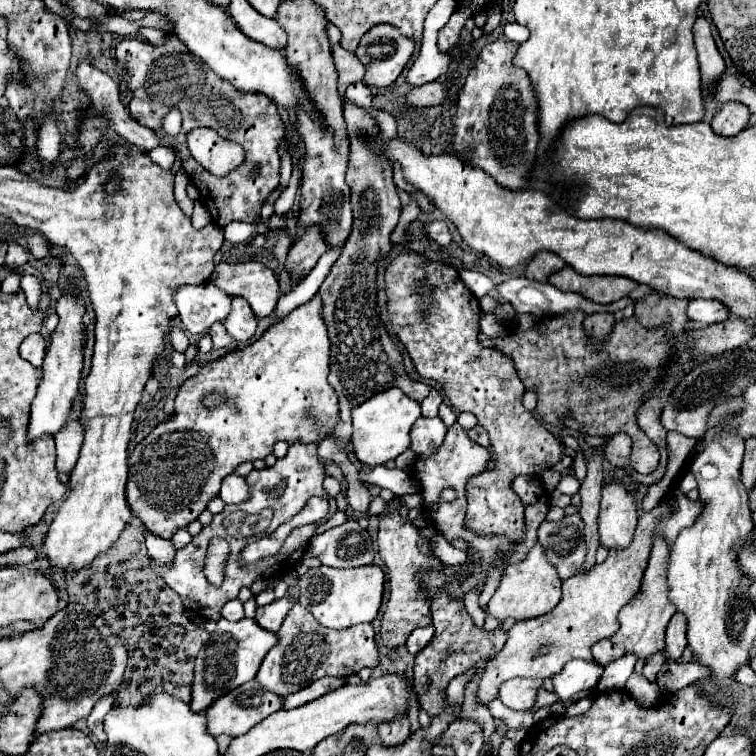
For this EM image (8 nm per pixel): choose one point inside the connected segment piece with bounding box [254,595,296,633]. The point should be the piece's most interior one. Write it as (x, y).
(270, 617)

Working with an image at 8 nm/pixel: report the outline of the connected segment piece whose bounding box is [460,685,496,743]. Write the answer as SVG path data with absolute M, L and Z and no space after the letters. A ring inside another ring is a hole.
M466 685L464 687L464 701L460 705L460 719L464 721L474 721L480 725L482 729L482 735L484 735L484 741L488 743L492 733L496 731L496 725L494 725L494 717L490 715L488 707L484 707L482 703L478 703L478 685Z

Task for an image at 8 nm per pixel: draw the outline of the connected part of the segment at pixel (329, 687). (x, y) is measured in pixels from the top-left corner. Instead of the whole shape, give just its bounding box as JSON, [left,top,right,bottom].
[284,677,344,709]

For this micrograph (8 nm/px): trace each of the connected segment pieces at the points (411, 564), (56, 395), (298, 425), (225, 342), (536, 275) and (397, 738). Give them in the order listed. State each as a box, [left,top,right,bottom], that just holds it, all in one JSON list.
[[378,511,442,649],[28,283,84,441],[126,295,340,539],[208,323,234,349],[526,251,566,283],[378,717,410,747]]

